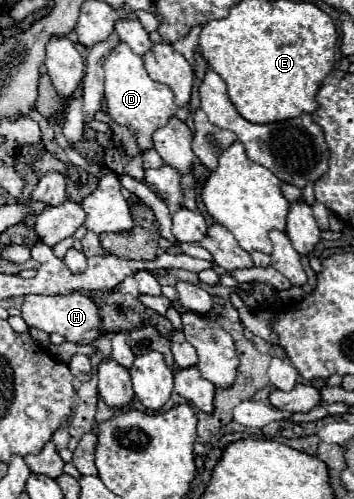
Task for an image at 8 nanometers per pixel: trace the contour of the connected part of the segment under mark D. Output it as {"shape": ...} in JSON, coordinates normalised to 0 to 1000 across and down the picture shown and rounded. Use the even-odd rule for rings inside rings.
{"shape":[[[336,84],[331,96],[319,96],[319,104],[291,128],[291,140],[297,140],[297,204],[308,232],[376,261],[393,297],[404,301],[432,297],[427,269],[444,257],[460,257],[477,244],[477,236],[500,224],[483,176],[432,164],[415,140],[404,136],[404,116],[387,112],[353,84]]]}

